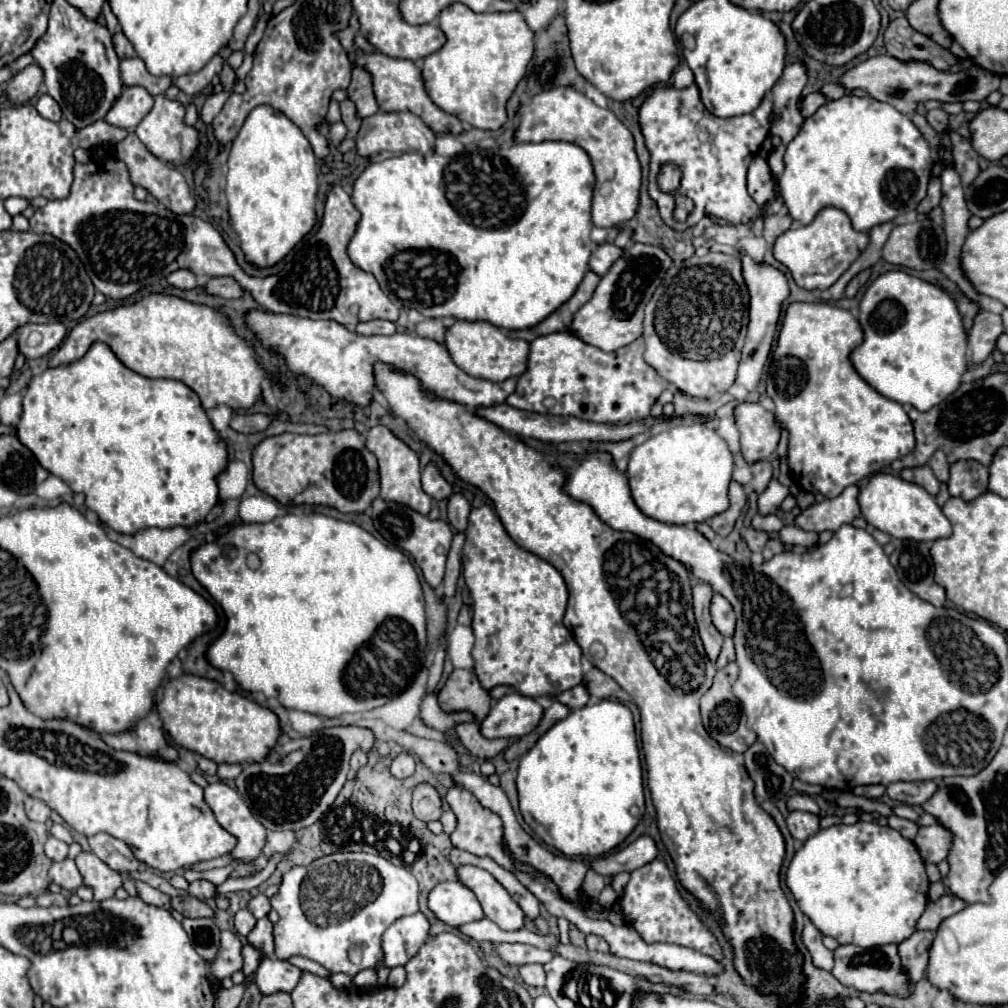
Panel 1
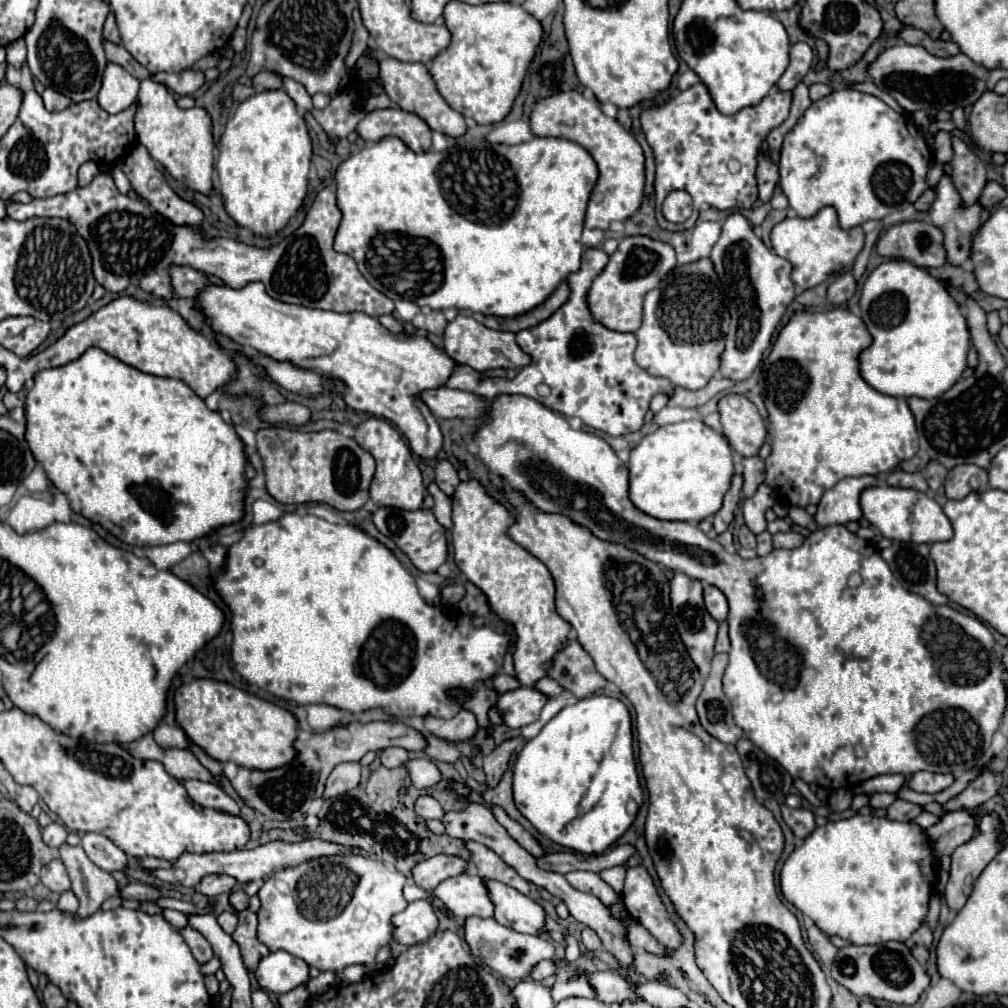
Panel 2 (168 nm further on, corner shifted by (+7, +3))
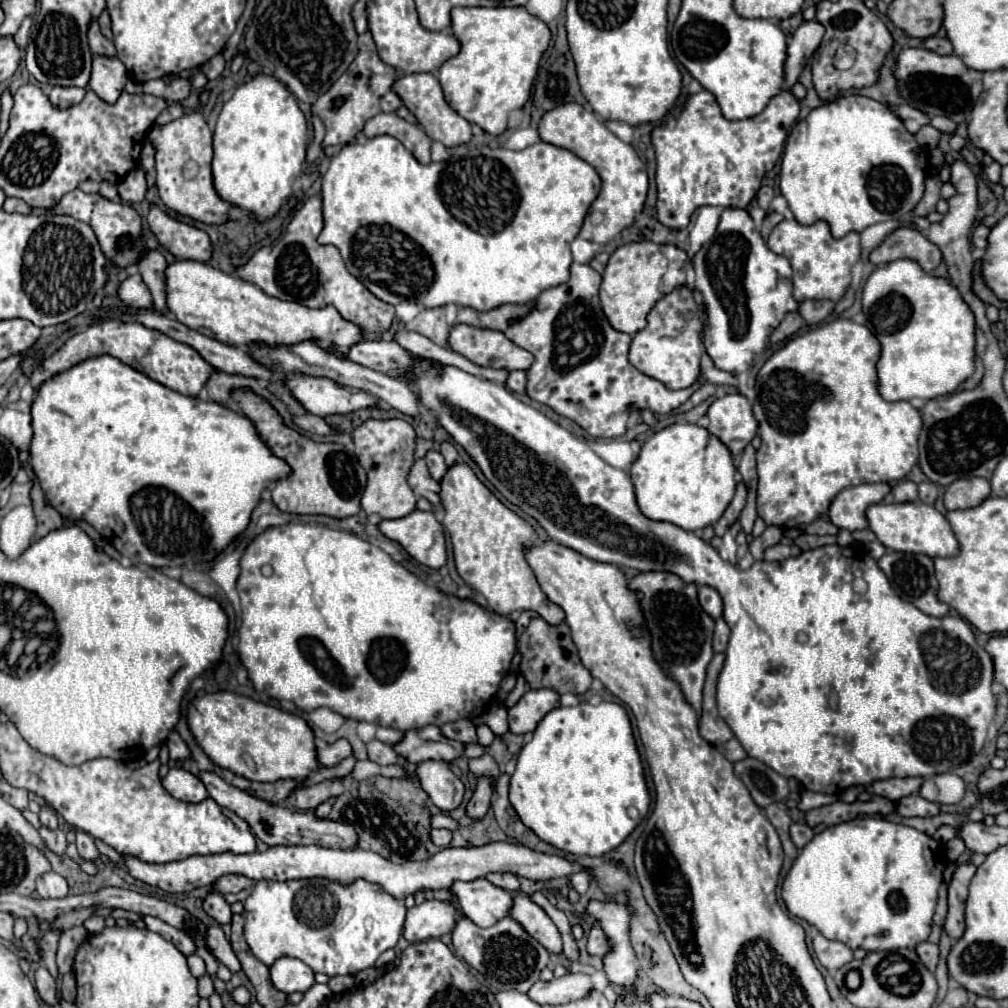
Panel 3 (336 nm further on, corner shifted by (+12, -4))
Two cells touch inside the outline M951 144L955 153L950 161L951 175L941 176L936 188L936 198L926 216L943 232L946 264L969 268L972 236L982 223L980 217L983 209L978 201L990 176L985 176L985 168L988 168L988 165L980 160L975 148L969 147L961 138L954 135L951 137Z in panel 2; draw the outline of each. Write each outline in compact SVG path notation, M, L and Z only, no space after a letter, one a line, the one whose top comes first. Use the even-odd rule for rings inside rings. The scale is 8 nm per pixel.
M953 135L951 144L955 153L950 161L953 184L963 203L978 203L982 189L990 179L990 176L985 176L985 168L988 168L988 165L980 160L975 148L969 147L961 138Z
M947 174L941 176L936 188L936 198L926 216L930 222L943 232L946 264L951 264L953 267L969 268L972 236L980 228L982 213L983 209L978 203L972 205L963 203L951 176Z

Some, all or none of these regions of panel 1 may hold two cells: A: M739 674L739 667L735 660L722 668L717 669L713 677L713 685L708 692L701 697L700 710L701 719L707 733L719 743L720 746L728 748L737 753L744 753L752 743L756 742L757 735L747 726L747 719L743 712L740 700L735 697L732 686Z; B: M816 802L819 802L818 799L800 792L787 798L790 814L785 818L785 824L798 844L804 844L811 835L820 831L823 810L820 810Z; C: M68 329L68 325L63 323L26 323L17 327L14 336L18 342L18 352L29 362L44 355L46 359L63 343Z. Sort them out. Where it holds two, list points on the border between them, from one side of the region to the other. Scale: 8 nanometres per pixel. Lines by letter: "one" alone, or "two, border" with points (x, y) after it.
A: one
B: two, border (789, 811), (802, 810), (821, 814)
C: one

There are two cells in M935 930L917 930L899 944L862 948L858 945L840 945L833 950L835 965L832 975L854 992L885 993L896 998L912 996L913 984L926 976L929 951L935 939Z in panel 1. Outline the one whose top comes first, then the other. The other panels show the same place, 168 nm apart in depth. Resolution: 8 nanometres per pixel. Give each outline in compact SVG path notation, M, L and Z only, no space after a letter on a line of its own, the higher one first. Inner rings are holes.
M917 930L910 938L898 944L902 965L913 984L926 976L929 951L935 939L935 932L935 930Z
M887 944L878 947L862 948L858 945L840 945L833 950L835 965L832 975L854 992L885 993L896 998L912 996L913 983L904 970L899 955L898 944Z

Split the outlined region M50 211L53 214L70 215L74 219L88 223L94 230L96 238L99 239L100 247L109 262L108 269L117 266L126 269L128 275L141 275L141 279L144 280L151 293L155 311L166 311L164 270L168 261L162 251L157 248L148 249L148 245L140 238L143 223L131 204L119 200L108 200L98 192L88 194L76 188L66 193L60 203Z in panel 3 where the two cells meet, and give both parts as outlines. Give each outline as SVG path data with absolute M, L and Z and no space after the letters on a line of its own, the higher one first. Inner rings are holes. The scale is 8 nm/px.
M76 188L74 191L66 193L60 203L51 208L50 211L53 214L70 215L74 219L88 223L94 230L96 238L99 239L100 247L109 262L108 269L117 266L126 269L128 275L139 274L137 262L144 255L144 252L149 250L149 247L140 238L143 223L131 204L119 200L108 200L98 192L88 194Z
M157 248L146 250L137 262L139 275L151 293L156 312L166 311L164 270L167 263L165 255Z

